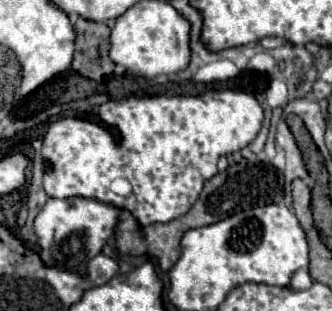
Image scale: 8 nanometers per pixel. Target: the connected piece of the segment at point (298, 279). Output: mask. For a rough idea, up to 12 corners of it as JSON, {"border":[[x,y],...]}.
{"border":[[297,270],[291,278],[293,290],[305,290],[313,284],[307,270]]}

